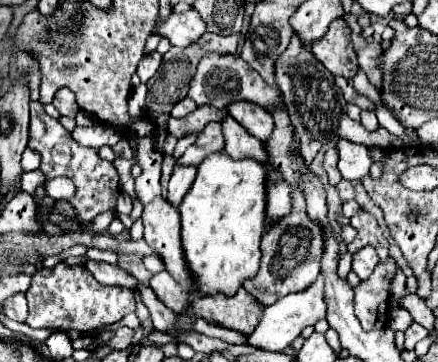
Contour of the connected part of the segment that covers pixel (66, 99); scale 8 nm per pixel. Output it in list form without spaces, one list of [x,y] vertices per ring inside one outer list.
[[[60,89],[58,93],[56,93],[56,97],[54,97],[54,107],[60,111],[60,115],[66,115],[66,117],[76,117],[76,113],[80,111],[80,107],[78,107],[78,103],[74,101],[74,91],[70,91],[70,89]]]

